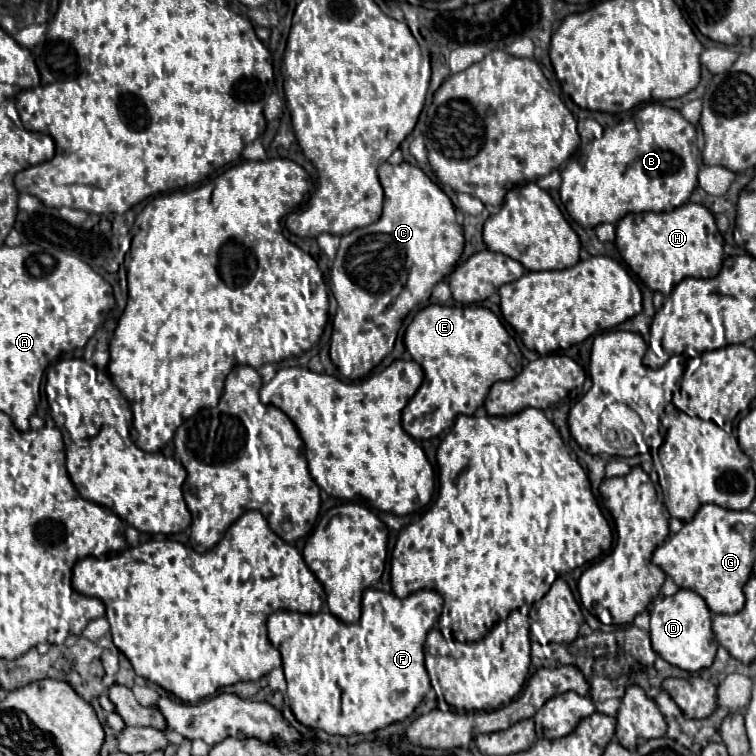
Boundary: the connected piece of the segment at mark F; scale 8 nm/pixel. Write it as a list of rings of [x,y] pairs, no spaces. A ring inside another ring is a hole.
[[[370,588],[364,592],[362,598],[362,616],[358,620],[358,624],[344,624],[340,622],[336,616],[332,616],[330,612],[318,612],[318,614],[300,614],[300,612],[288,612],[288,610],[278,610],[274,614],[268,616],[268,638],[272,642],[272,646],[280,652],[282,656],[282,668],[287,682],[287,690],[285,693],[286,702],[290,702],[290,708],[296,716],[296,720],[308,728],[320,728],[326,730],[330,735],[350,736],[351,734],[368,735],[374,730],[386,728],[394,722],[402,722],[406,720],[414,708],[422,702],[422,698],[426,696],[426,692],[430,690],[430,678],[428,672],[424,668],[424,640],[426,634],[432,630],[432,626],[436,624],[438,616],[442,612],[442,596],[438,592],[432,590],[420,590],[414,592],[412,596],[400,600],[394,594],[388,592],[380,592],[380,590]]]

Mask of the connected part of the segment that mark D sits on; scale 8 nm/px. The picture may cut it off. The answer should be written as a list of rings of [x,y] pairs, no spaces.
[[[678,590],[674,596],[664,596],[650,610],[650,640],[656,654],[672,666],[698,672],[712,666],[718,642],[712,632],[712,612],[694,590]]]

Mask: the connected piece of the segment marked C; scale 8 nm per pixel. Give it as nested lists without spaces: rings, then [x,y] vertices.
[[[382,162],[378,166],[378,178],[384,188],[380,220],[342,236],[330,270],[330,290],[338,302],[338,312],[334,316],[329,354],[338,372],[352,381],[367,377],[393,349],[402,320],[420,302],[430,300],[434,284],[444,280],[456,268],[464,248],[462,226],[456,222],[456,212],[450,198],[418,166],[408,162],[398,166]]]

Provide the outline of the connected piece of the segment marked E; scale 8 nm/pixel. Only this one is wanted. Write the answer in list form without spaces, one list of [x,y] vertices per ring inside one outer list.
[[[438,306],[420,310],[404,334],[406,350],[424,370],[424,382],[402,410],[402,428],[414,440],[448,430],[456,416],[472,416],[484,404],[490,386],[522,372],[522,354],[503,322],[483,306]]]

